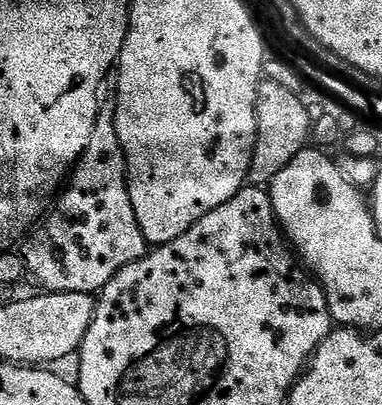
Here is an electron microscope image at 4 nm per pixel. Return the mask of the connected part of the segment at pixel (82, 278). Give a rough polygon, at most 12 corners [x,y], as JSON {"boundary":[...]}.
{"boundary":[[115,79],[88,148],[21,243],[43,291],[97,295],[148,252]]}

